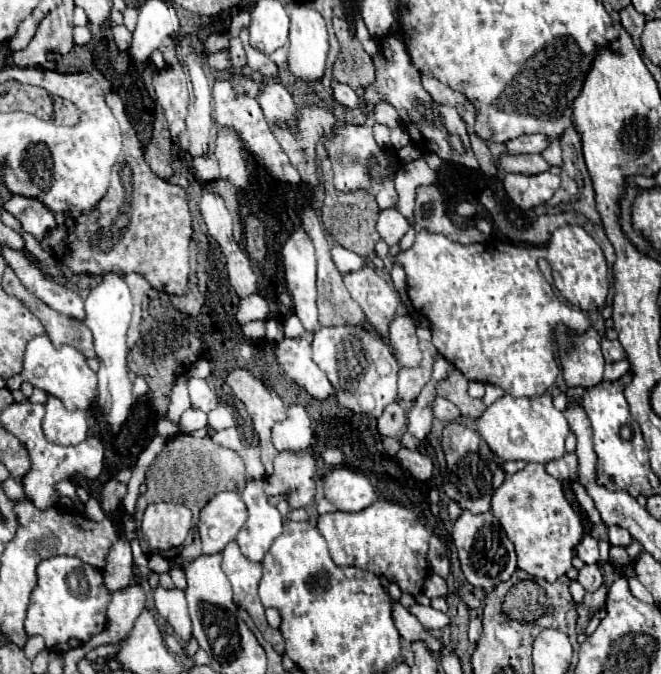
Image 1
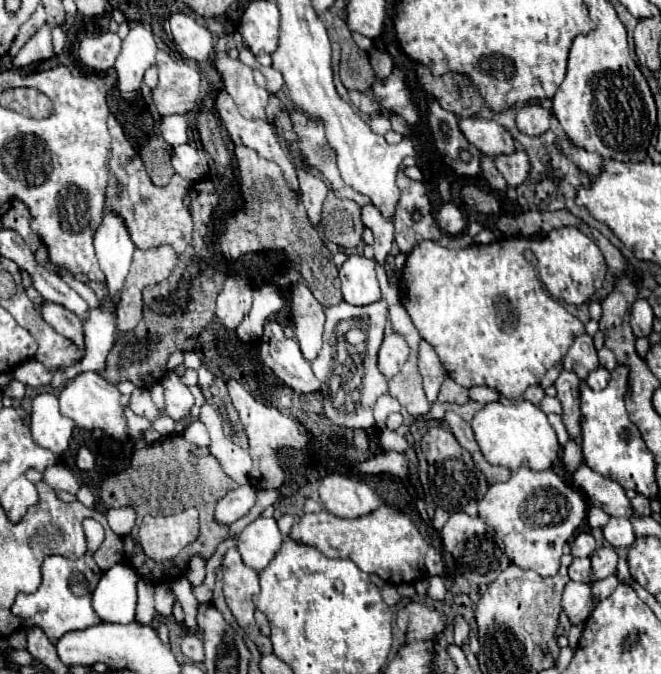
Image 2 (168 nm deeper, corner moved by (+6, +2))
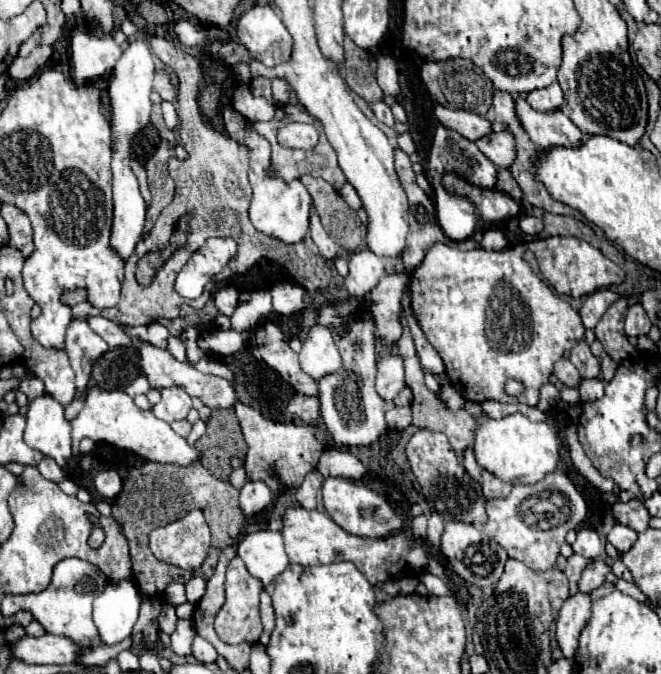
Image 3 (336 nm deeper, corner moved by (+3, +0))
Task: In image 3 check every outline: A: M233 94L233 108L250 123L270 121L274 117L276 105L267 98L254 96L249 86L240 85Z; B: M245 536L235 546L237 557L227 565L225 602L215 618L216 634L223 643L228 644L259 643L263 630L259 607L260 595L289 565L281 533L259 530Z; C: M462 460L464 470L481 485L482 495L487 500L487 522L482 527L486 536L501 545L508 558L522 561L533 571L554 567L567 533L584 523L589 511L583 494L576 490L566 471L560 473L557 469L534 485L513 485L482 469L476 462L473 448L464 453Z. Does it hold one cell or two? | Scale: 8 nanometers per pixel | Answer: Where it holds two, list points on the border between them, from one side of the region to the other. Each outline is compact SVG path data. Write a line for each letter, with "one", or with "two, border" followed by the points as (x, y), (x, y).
A: one
B: two, border (237, 555), (245, 564), (245, 568), (264, 588)
C: two, border (514, 485), (504, 497), (487, 500)

